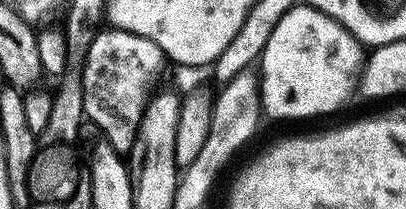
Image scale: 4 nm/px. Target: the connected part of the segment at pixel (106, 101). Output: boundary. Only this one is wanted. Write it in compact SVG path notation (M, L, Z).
M107 26L96 32L82 60L83 111L86 119L90 123L92 120L103 131L104 138L112 144L110 147L116 153L130 153L135 130L143 115L147 75L154 64L164 63L163 51L137 34Z

